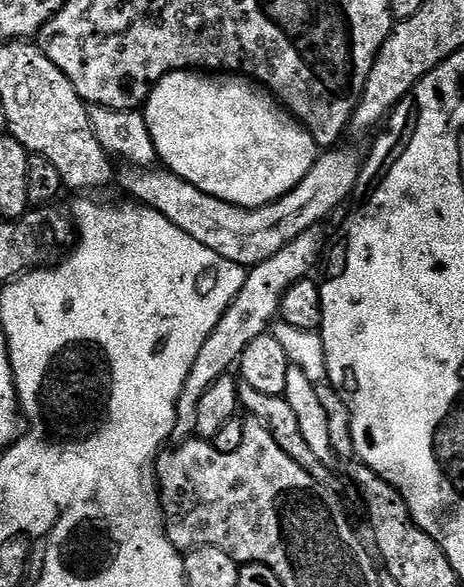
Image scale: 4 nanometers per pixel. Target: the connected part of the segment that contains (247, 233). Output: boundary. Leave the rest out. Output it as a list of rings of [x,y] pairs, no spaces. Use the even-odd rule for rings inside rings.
[[[329,148],[318,157],[311,172],[299,180],[291,192],[287,192],[279,200],[275,200],[266,206],[256,206],[248,210],[242,206],[231,204],[227,200],[219,200],[180,178],[168,168],[146,168],[143,166],[126,165],[125,171],[120,171],[119,182],[126,190],[130,199],[136,200],[142,206],[150,206],[157,210],[175,228],[187,232],[191,240],[199,240],[211,252],[219,252],[223,260],[231,260],[235,264],[246,268],[252,268],[263,264],[263,260],[271,260],[275,252],[295,236],[303,236],[312,226],[324,223],[324,218],[332,212],[336,206],[341,206],[349,197],[354,197],[357,182],[361,178],[363,165],[362,155],[357,155],[353,150],[341,150],[342,148]]]

